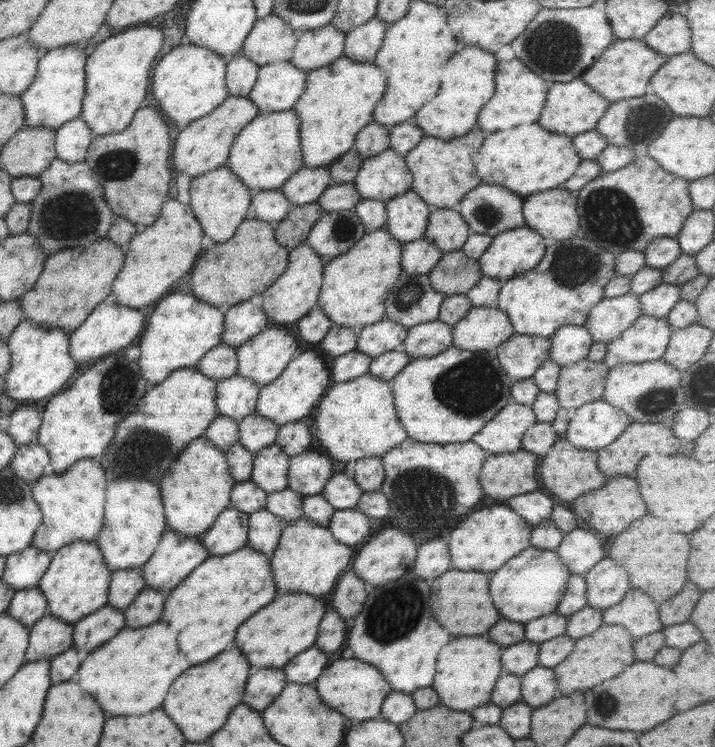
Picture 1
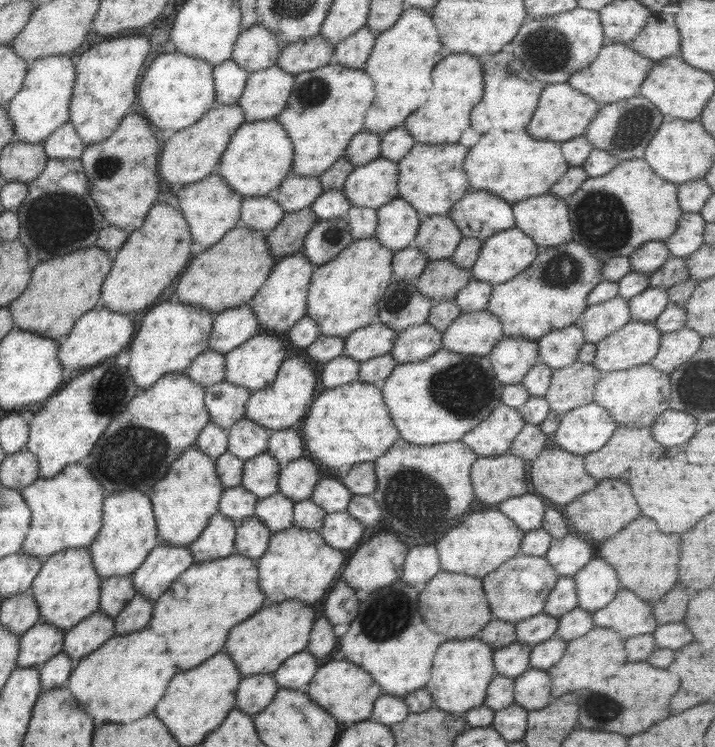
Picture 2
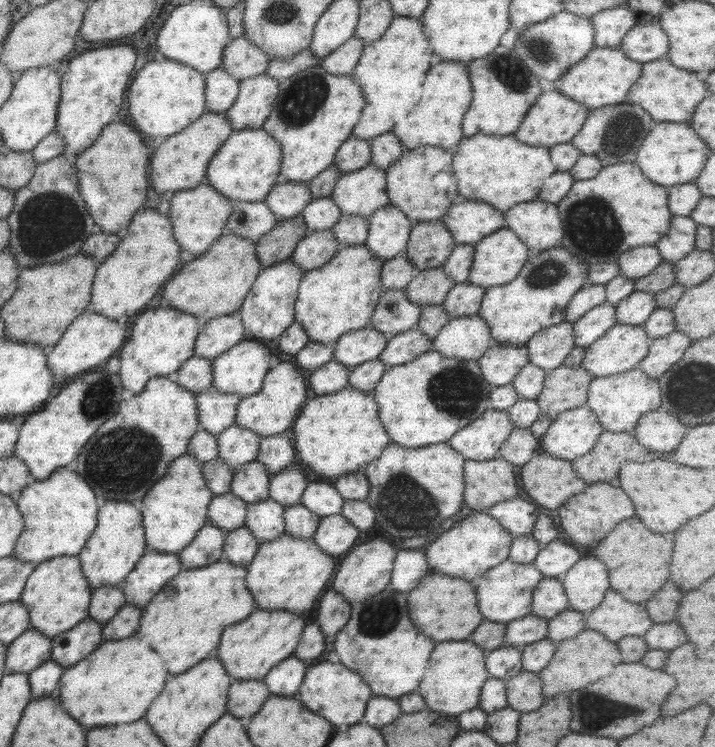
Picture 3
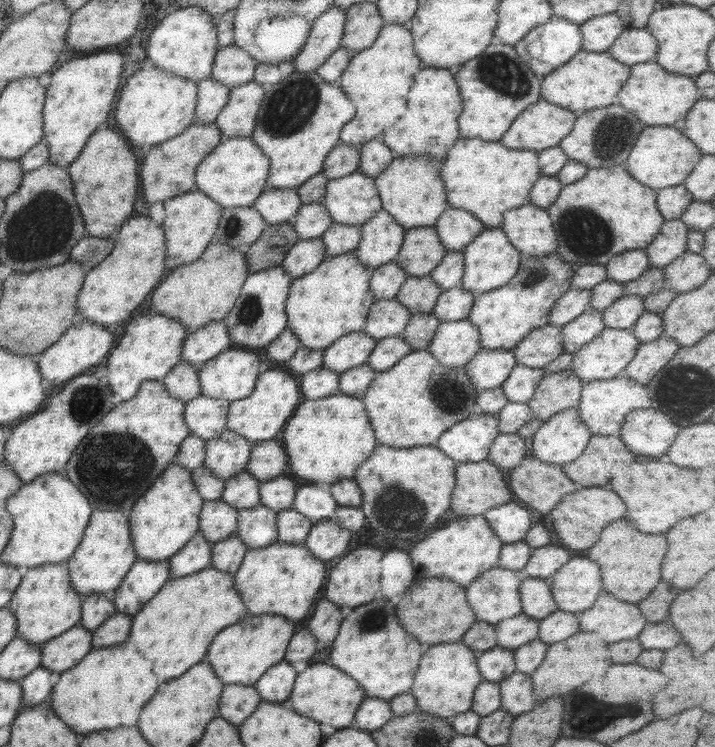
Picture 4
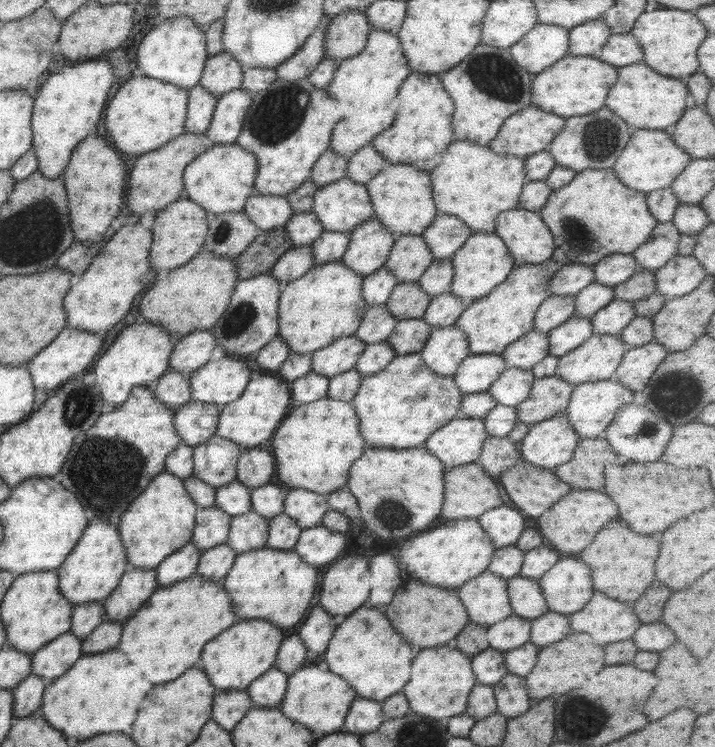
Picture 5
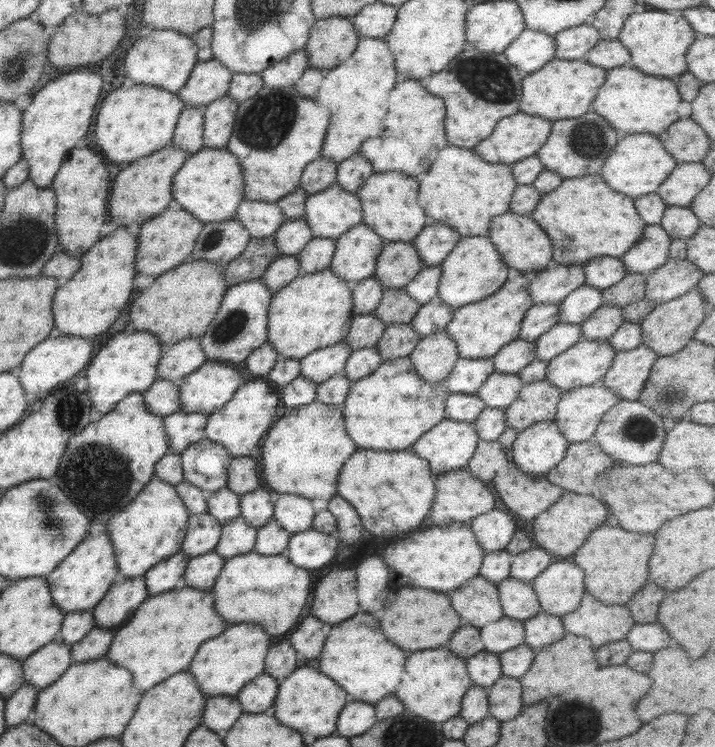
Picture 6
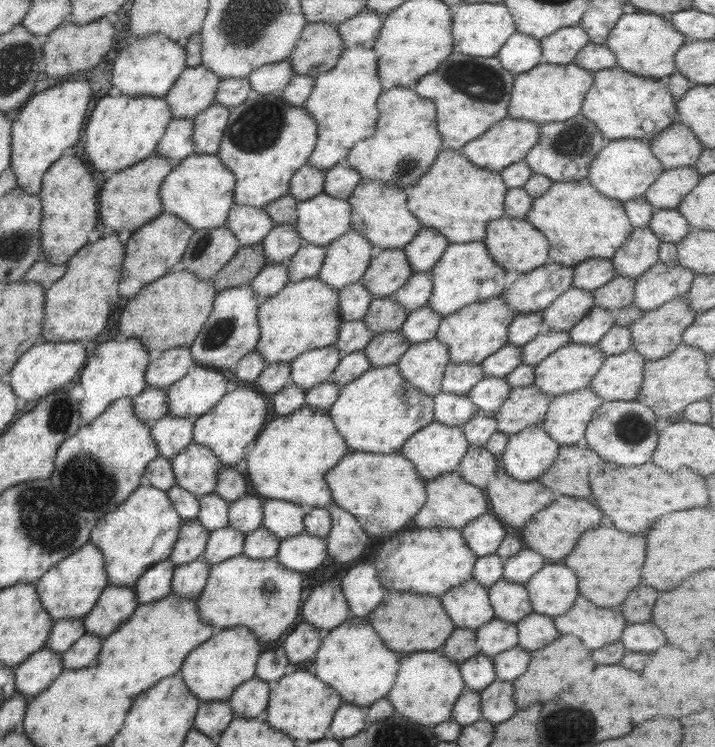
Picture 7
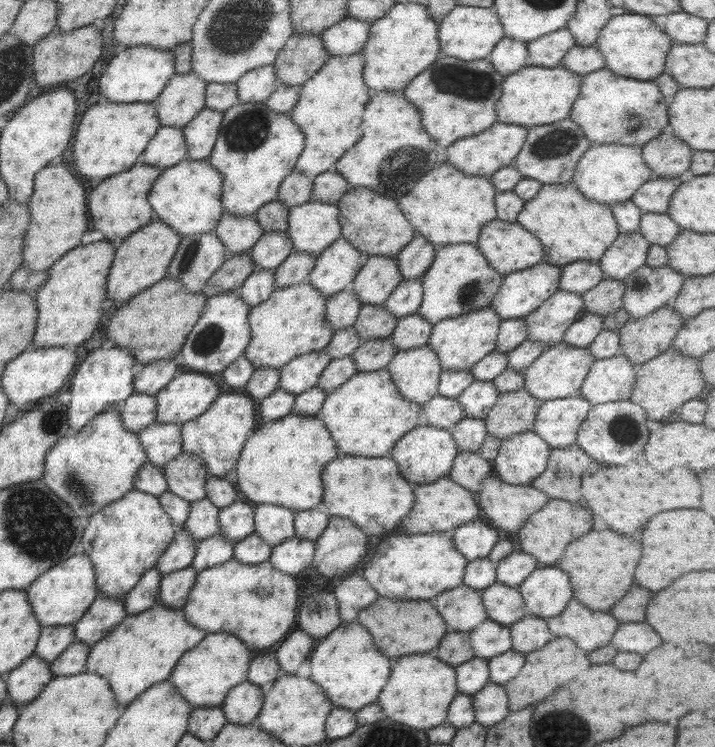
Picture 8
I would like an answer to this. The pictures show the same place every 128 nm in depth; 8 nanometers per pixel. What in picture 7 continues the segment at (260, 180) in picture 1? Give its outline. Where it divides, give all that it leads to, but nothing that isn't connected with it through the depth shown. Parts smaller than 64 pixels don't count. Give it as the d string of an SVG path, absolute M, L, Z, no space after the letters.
M191 154L172 167L161 181L157 196L163 214L172 214L192 226L194 230L223 226L229 209L234 205L235 178L217 155Z

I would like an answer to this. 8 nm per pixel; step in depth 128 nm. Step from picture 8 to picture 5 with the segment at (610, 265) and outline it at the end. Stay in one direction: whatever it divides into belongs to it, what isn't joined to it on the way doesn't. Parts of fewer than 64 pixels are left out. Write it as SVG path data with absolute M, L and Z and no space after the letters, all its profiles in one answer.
M657 223L650 237L631 256L640 270L654 273L676 255L680 232L669 223Z

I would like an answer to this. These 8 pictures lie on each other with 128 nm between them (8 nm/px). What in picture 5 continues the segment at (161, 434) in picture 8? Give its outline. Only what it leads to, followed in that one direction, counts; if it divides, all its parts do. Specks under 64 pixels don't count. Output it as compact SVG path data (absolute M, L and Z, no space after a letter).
M187 401L173 414L173 426L182 444L195 447L215 435L217 418L221 408L215 404Z

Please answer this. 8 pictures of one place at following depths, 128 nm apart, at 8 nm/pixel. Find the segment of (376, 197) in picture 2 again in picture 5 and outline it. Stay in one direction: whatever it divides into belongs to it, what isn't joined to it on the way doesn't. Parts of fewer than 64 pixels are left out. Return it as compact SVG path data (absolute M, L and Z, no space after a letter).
M344 177L319 187L310 210L320 220L323 231L349 233L372 217L373 207L366 186Z

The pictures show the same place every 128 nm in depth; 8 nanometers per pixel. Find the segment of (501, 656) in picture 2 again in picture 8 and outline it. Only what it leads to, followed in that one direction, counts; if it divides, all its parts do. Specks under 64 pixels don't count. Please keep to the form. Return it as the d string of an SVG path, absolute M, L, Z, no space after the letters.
M474 657L454 669L456 687L461 694L472 696L489 682L486 660Z

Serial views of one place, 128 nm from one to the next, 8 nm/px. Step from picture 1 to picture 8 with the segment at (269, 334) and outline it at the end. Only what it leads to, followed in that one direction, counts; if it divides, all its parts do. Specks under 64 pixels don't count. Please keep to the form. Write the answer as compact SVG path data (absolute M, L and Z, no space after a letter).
M179 372L155 398L155 424L183 425L200 416L219 395L208 375Z

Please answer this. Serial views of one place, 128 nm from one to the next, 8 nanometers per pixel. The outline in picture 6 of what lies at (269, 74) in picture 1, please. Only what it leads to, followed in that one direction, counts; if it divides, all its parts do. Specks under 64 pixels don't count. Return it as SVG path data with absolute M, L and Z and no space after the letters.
M227 96L216 98L203 107L203 148L224 148L232 133L237 107L238 102Z

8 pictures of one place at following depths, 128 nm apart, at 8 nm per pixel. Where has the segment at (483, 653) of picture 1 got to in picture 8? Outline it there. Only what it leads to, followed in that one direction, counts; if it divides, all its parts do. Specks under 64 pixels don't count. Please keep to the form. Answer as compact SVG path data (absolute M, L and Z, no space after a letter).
M410 653L397 658L391 668L389 682L377 696L377 704L384 718L398 722L412 729L425 731L445 723L447 707L458 693L454 666L449 666L433 657L432 654Z

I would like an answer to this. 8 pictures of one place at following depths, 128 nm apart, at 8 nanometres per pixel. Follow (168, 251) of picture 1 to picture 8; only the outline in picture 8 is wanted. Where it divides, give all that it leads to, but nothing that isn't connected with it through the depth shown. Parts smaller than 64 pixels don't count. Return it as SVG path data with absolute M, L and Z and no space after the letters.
M102 240L85 245L79 244L60 256L48 270L45 270L48 272L47 280L33 296L36 302L37 316L32 336L32 348L69 348L69 346L77 346L77 344L85 342L93 334L101 316L103 316L101 304L108 299L106 297L106 276L113 257L114 249L109 241Z

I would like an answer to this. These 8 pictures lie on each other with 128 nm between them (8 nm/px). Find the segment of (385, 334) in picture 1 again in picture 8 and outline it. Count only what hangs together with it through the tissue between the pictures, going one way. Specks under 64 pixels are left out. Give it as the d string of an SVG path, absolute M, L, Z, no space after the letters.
M323 350L292 358L278 369L277 388L295 396L315 387L321 371L329 364L330 359Z

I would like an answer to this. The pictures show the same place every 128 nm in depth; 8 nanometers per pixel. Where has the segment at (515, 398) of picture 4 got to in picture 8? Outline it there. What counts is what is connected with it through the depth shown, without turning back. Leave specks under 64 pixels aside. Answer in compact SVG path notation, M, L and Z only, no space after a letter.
M474 381L454 400L461 406L465 418L483 421L489 409L497 402L497 397L499 392L495 390L493 383Z

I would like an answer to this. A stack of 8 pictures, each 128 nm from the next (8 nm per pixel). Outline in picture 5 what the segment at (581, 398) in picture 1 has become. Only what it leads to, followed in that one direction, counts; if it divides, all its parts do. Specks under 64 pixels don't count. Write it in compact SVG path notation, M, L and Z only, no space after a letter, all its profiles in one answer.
M551 375L533 380L525 400L515 406L515 420L531 426L563 412L569 405L572 386Z

